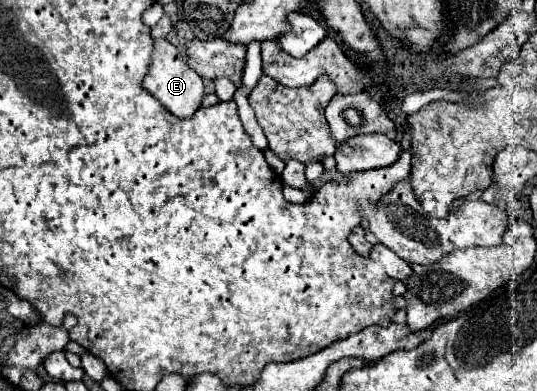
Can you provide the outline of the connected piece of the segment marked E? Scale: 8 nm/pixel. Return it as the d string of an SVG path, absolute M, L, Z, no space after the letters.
M160 39L158 43L154 43L154 51L152 51L152 59L150 59L150 67L146 77L142 79L142 87L156 97L172 115L186 119L190 115L196 113L196 109L200 107L200 101L204 97L204 83L198 77L198 73L194 73L194 69L188 67L188 63L184 61L182 55L176 53L176 47L170 45L166 39Z

